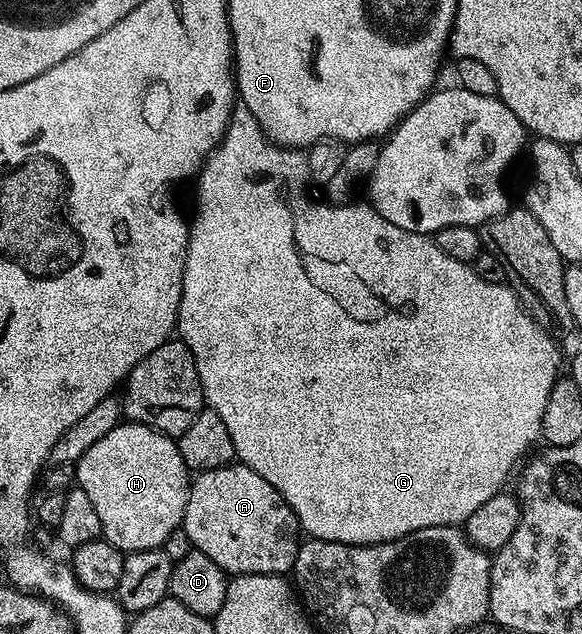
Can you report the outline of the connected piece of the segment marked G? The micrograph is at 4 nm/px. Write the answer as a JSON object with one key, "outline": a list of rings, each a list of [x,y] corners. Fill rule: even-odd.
{"outline":[[[236,107],[236,108],[233,108],[233,110],[232,110],[232,118],[231,118],[231,119],[230,119],[230,123],[229,123],[229,124],[228,124],[228,126],[227,126],[227,127],[226,127],[226,131],[225,131],[225,132],[224,132],[224,138],[222,138],[222,139],[221,139],[221,141],[220,141],[220,143],[219,143],[219,145],[217,145],[217,146],[216,146],[216,149],[215,149],[215,151],[213,151],[213,153],[211,153],[211,154],[210,154],[210,155],[209,155],[209,156],[208,156],[208,158],[207,158],[207,159],[205,159],[205,161],[204,161],[204,163],[203,163],[203,165],[201,165],[201,167],[200,167],[200,171],[199,171],[199,174],[198,174],[198,176],[197,176],[197,177],[196,177],[196,178],[195,178],[195,181],[194,181],[194,186],[195,186],[195,185],[196,185],[196,210],[194,210],[194,211],[193,211],[193,213],[190,213],[190,224],[189,224],[189,226],[188,226],[188,246],[187,246],[187,247],[186,247],[186,263],[185,263],[185,264],[184,264],[184,270],[183,270],[183,271],[182,271],[182,299],[181,299],[181,300],[180,300],[180,306],[179,306],[179,307],[178,307],[178,315],[177,315],[177,316],[176,316],[176,327],[175,327],[175,332],[176,332],[176,333],[177,333],[177,334],[178,334],[178,337],[179,337],[179,340],[181,340],[181,341],[183,341],[183,343],[184,343],[184,345],[185,345],[185,347],[186,347],[186,348],[188,348],[188,350],[189,350],[189,351],[190,351],[190,352],[192,352],[192,354],[193,354],[193,355],[194,355],[194,363],[195,363],[195,364],[196,364],[196,366],[197,366],[197,367],[198,367],[198,379],[199,379],[199,380],[200,380],[200,382],[201,382],[201,383],[202,383],[202,391],[203,391],[203,392],[204,392],[204,403],[205,403],[205,406],[207,406],[207,408],[210,408],[210,409],[213,409],[213,410],[214,410],[214,412],[216,412],[216,414],[218,414],[218,415],[219,415],[219,417],[220,417],[220,418],[222,418],[222,423],[226,423],[226,427],[227,427],[227,429],[229,429],[229,430],[230,430],[230,440],[231,440],[231,441],[233,441],[233,442],[234,442],[234,451],[235,451],[235,452],[236,452],[236,461],[237,461],[237,462],[239,462],[239,464],[242,464],[242,465],[245,465],[245,466],[246,466],[246,467],[250,467],[250,471],[258,471],[258,475],[262,475],[262,479],[266,479],[266,483],[270,483],[270,487],[274,487],[274,491],[278,491],[278,495],[282,495],[282,499],[286,499],[286,503],[287,503],[287,504],[288,504],[288,506],[290,506],[290,507],[291,507],[291,509],[292,509],[292,510],[293,510],[293,511],[294,511],[294,515],[295,515],[295,516],[296,516],[296,518],[297,518],[297,519],[298,519],[298,523],[299,523],[299,524],[300,524],[300,527],[301,527],[301,530],[303,530],[303,532],[304,532],[304,533],[305,533],[305,534],[307,534],[307,536],[308,536],[308,537],[309,537],[309,538],[312,538],[312,539],[315,539],[315,540],[318,540],[318,541],[333,541],[333,542],[334,542],[334,543],[346,543],[346,544],[347,544],[347,545],[377,545],[377,544],[378,544],[378,543],[386,543],[386,542],[387,542],[387,541],[393,541],[393,540],[394,540],[394,539],[402,539],[402,538],[403,538],[403,537],[405,537],[405,536],[406,536],[406,535],[410,535],[410,534],[411,534],[411,533],[413,533],[413,532],[414,532],[414,531],[418,531],[418,530],[419,530],[419,529],[425,529],[425,528],[426,528],[426,527],[438,527],[438,526],[439,526],[439,525],[454,525],[454,526],[457,526],[457,527],[460,527],[460,526],[463,526],[463,525],[464,525],[464,524],[465,524],[465,521],[467,521],[467,520],[468,520],[468,517],[470,517],[470,516],[472,516],[472,514],[474,514],[474,511],[477,511],[477,509],[478,509],[478,507],[481,507],[481,506],[482,506],[482,504],[484,504],[484,503],[486,503],[486,501],[487,501],[487,500],[488,500],[488,499],[490,499],[490,497],[491,497],[491,496],[494,496],[494,495],[498,495],[498,494],[499,494],[499,493],[500,493],[500,492],[501,492],[501,491],[502,491],[502,490],[503,490],[503,489],[504,489],[504,488],[505,488],[505,486],[507,486],[507,485],[504,485],[504,484],[506,484],[506,483],[507,483],[507,481],[508,481],[508,476],[510,476],[510,475],[511,475],[511,473],[512,473],[512,468],[514,468],[514,467],[515,467],[515,465],[516,465],[516,464],[518,464],[518,465],[517,465],[517,466],[519,466],[519,465],[520,465],[520,464],[521,464],[521,461],[520,461],[520,456],[522,456],[522,455],[523,455],[523,453],[524,453],[524,452],[526,452],[526,451],[527,451],[527,449],[528,449],[528,448],[530,448],[530,447],[531,447],[531,445],[532,445],[532,444],[534,444],[534,443],[535,443],[535,441],[536,441],[536,440],[537,440],[537,441],[538,441],[538,442],[539,442],[539,441],[540,441],[540,440],[541,440],[541,437],[542,437],[542,430],[543,430],[543,428],[544,428],[544,424],[543,424],[543,423],[542,423],[542,415],[543,415],[543,414],[544,414],[544,412],[545,412],[545,411],[546,411],[546,399],[550,399],[550,391],[551,391],[551,390],[552,390],[552,388],[553,388],[553,387],[554,387],[554,383],[555,383],[555,382],[556,382],[556,380],[558,380],[558,378],[559,378],[559,377],[560,377],[560,376],[561,376],[561,373],[562,373],[562,370],[560,370],[560,349],[559,349],[559,347],[558,347],[558,346],[556,346],[556,341],[555,341],[555,339],[554,339],[554,338],[552,338],[552,337],[551,337],[551,335],[552,335],[552,336],[553,336],[553,334],[552,334],[552,333],[551,333],[551,332],[549,332],[549,330],[548,330],[548,329],[547,329],[547,328],[545,328],[545,326],[542,326],[542,325],[539,325],[539,324],[538,324],[538,322],[536,322],[536,320],[535,320],[535,319],[534,319],[534,318],[532,318],[532,317],[531,317],[531,316],[530,316],[530,314],[529,314],[529,313],[528,313],[528,312],[526,312],[526,310],[524,310],[524,305],[523,305],[523,303],[522,303],[522,302],[520,302],[520,299],[519,299],[519,297],[517,297],[517,295],[516,295],[516,293],[515,293],[515,291],[513,291],[513,289],[512,289],[512,287],[511,287],[511,285],[509,285],[509,284],[507,284],[507,283],[505,283],[505,284],[502,284],[502,285],[499,285],[499,284],[498,284],[498,283],[486,283],[486,279],[478,279],[478,275],[477,275],[477,274],[476,274],[476,273],[475,273],[475,272],[474,272],[474,271],[473,271],[473,270],[472,270],[472,267],[471,267],[471,264],[469,264],[469,262],[466,262],[466,261],[459,261],[459,260],[458,260],[458,259],[450,259],[450,258],[449,258],[449,257],[448,257],[448,256],[447,256],[447,255],[446,255],[446,251],[442,251],[442,247],[438,247],[438,243],[437,243],[437,242],[436,242],[436,241],[435,241],[435,240],[434,240],[434,239],[433,239],[433,238],[432,238],[432,237],[431,237],[431,236],[429,236],[429,234],[426,234],[426,233],[415,233],[415,232],[414,232],[414,231],[402,231],[402,227],[394,227],[394,223],[390,223],[390,219],[382,219],[382,215],[381,215],[381,214],[380,214],[380,212],[379,212],[379,211],[377,211],[377,210],[376,210],[376,209],[374,209],[374,208],[372,208],[372,206],[371,206],[371,204],[368,204],[368,203],[364,203],[364,205],[360,205],[360,204],[361,204],[361,203],[353,203],[353,204],[350,204],[350,205],[334,205],[334,204],[331,204],[331,203],[329,203],[329,202],[328,202],[328,201],[327,201],[327,200],[324,200],[324,199],[319,199],[319,200],[320,200],[320,201],[315,201],[315,199],[314,199],[314,198],[312,198],[312,197],[311,197],[311,195],[310,195],[310,194],[308,194],[308,187],[309,187],[309,188],[310,188],[310,178],[309,178],[309,172],[308,172],[308,167],[307,167],[307,159],[306,159],[306,156],[305,156],[305,154],[304,154],[304,153],[303,153],[303,152],[301,152],[301,150],[299,150],[299,149],[289,149],[289,148],[287,148],[287,147],[285,147],[285,146],[283,146],[283,145],[276,145],[276,144],[275,144],[275,143],[274,143],[274,142],[272,142],[272,140],[271,140],[271,139],[270,139],[270,138],[268,138],[268,137],[266,137],[266,136],[264,136],[264,132],[263,132],[263,131],[262,131],[262,127],[261,127],[261,126],[260,126],[260,124],[259,124],[259,123],[258,123],[258,119],[254,119],[254,115],[250,115],[250,111],[249,111],[249,110],[248,110],[248,109],[245,109],[245,108],[243,108],[243,107]]]}

